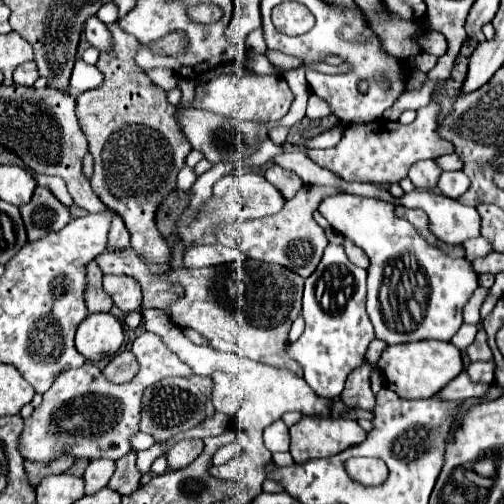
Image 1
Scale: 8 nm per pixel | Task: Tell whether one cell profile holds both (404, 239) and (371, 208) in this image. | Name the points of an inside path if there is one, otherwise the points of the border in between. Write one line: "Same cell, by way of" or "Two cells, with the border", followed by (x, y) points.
Same cell, by way of (396, 249)

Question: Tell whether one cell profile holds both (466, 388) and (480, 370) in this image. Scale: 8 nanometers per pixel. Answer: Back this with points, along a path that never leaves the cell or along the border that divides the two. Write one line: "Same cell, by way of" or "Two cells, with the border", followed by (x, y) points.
Two cells, with the border (467, 370), (468, 376), (471, 377), (473, 381), (480, 382), (482, 384), (493, 385)

